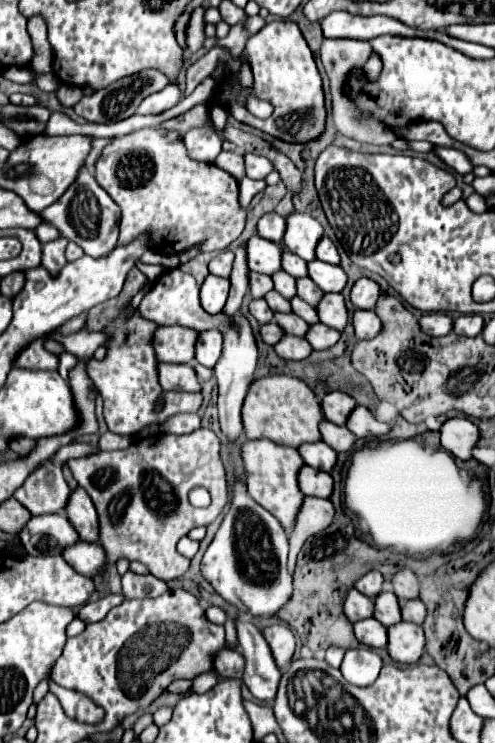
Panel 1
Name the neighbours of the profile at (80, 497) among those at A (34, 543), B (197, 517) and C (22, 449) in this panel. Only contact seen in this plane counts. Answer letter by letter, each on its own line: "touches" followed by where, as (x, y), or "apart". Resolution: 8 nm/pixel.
A: touches (72, 525)
B: touches (95, 509)
C: apart

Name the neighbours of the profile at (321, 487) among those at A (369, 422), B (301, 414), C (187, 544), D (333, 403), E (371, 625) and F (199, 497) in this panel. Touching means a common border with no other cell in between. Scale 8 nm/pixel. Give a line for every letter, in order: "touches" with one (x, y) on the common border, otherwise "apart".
A: apart
B: apart
C: apart
D: apart
E: apart
F: apart

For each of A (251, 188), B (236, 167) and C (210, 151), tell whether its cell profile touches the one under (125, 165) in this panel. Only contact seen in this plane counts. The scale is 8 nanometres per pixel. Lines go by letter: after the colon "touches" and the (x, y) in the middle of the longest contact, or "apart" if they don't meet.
A: touches (238, 197)
B: touches (225, 171)
C: touches (188, 155)

